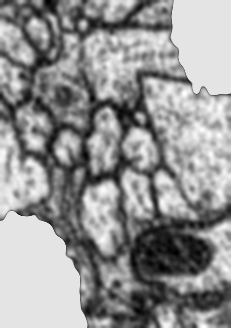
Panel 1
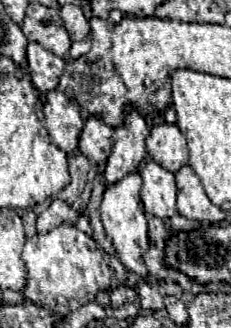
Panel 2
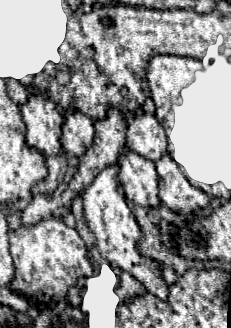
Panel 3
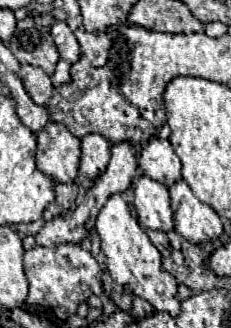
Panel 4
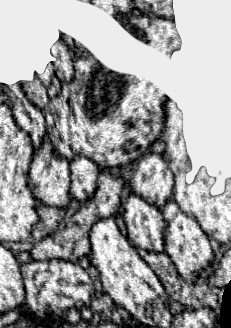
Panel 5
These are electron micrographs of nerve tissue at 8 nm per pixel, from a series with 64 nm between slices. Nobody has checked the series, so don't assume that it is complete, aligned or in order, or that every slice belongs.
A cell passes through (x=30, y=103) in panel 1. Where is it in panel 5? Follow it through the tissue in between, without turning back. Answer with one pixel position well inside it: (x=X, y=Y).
(x=50, y=177)

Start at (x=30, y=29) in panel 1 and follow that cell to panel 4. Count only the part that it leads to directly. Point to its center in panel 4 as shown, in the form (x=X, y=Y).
(x=64, y=39)

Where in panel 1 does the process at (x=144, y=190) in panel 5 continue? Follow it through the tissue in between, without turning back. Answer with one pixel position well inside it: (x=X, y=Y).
(x=140, y=148)

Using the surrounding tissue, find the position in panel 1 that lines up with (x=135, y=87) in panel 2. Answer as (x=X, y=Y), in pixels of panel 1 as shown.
(x=107, y=96)

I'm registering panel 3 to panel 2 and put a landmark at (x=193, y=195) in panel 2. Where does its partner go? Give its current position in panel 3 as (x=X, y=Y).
(x=173, y=180)

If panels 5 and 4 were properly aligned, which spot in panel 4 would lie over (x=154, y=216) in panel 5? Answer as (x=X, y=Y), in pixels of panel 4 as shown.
(x=165, y=198)

